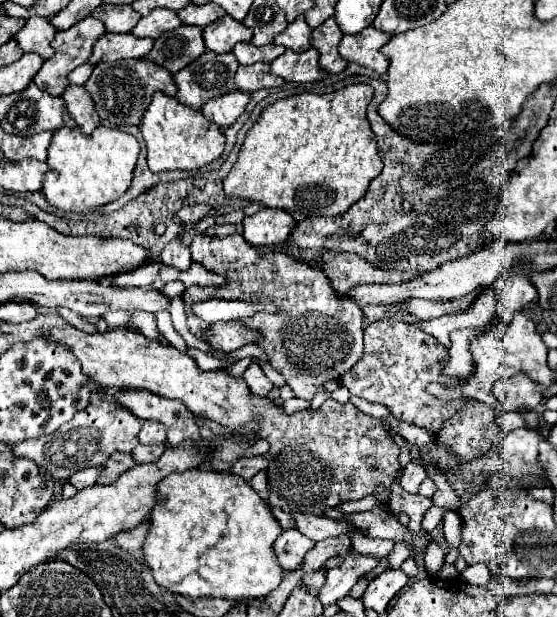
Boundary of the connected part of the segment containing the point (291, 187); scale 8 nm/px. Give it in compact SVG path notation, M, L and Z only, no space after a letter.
M356 83L326 95L302 93L268 105L252 129L246 133L238 161L224 179L224 191L230 197L242 197L266 207L296 211L310 217L342 215L354 205L370 181L382 171L382 159L376 149L376 137L366 119L366 107L374 91L366 83Z

